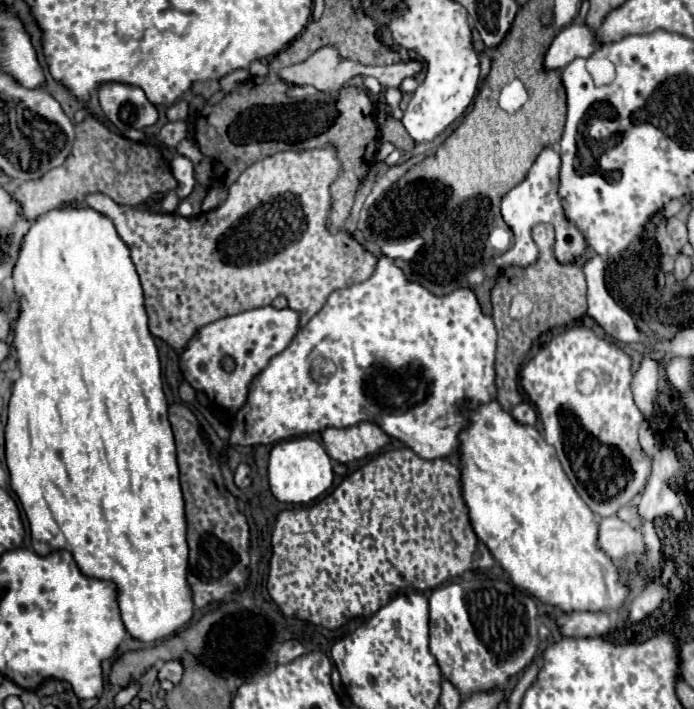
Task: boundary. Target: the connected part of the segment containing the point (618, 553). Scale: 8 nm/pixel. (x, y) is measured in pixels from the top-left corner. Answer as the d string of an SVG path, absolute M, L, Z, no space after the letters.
M604 517L598 523L598 547L612 559L624 559L630 553L642 553L642 533L618 517Z

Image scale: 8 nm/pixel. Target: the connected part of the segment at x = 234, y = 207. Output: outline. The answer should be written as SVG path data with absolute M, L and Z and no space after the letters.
M334 145L306 151L282 151L248 167L230 187L228 199L220 207L200 213L194 219L154 211L152 205L162 201L164 193L154 193L146 199L144 207L116 205L112 223L120 239L128 245L132 263L140 275L150 333L180 353L192 335L204 325L228 315L270 305L278 295L284 295L288 305L300 311L300 323L304 325L322 309L332 291L366 281L376 269L376 257L346 229L332 233L328 227L328 215L332 209L330 185L340 173L342 161L338 159Z

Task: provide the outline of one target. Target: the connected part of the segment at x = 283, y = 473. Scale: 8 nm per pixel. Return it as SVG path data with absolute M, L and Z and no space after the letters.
M298 437L280 441L270 451L268 483L272 495L282 503L310 503L330 489L334 471L324 445L312 437Z

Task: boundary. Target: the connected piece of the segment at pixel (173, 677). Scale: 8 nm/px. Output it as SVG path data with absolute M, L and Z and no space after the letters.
M168 661L168 663L164 663L160 667L160 679L168 679L168 681L172 681L176 685L182 679L182 671L184 669L182 669L180 661Z

